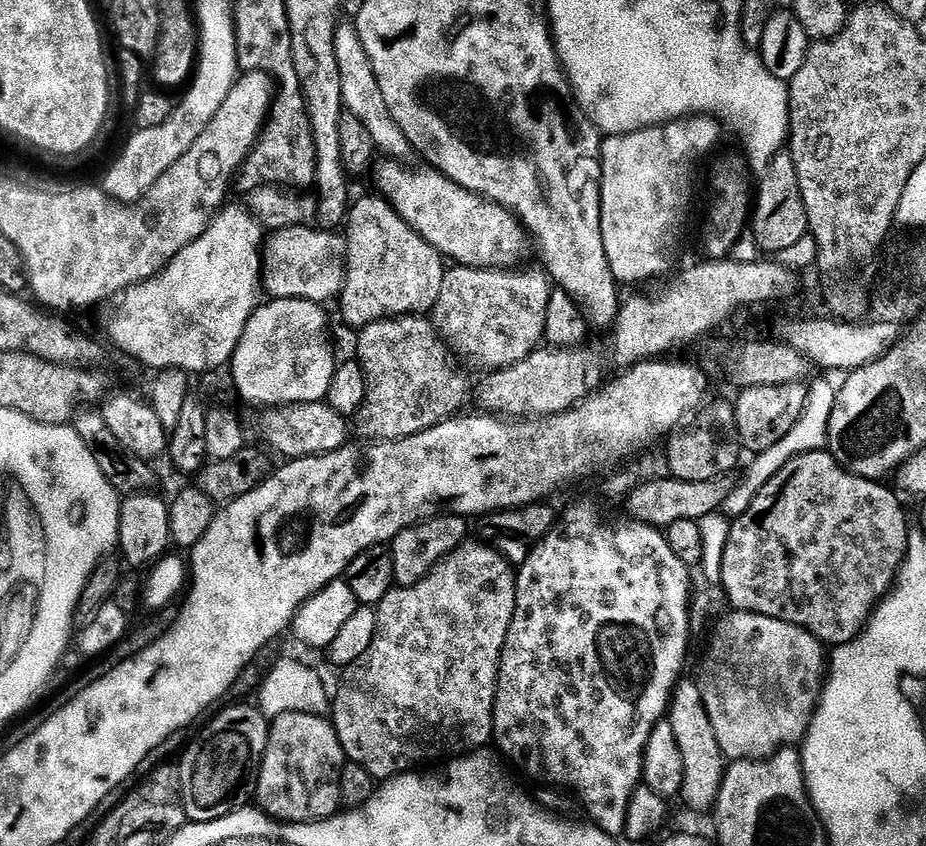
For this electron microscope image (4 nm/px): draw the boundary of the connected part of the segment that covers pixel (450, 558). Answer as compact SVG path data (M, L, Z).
M473 538L465 539L456 545L439 564L430 570L422 582L418 582L413 588L401 588L393 586L382 598L380 604L375 605L376 629L374 630L374 642L370 642L370 650L358 658L348 668L343 669L344 681L340 689L334 692L331 701L330 719L332 729L338 734L338 742L342 746L345 757L351 763L362 766L372 775L376 782L391 780L397 775L398 769L404 770L409 766L420 766L423 760L436 760L452 758L457 754L468 754L473 750L485 747L484 743L493 739L492 735L492 708L496 705L496 683L500 677L500 659L506 642L506 634L510 630L510 622L514 618L514 606L516 605L516 572L513 565L503 551L495 552L488 544L479 544Z

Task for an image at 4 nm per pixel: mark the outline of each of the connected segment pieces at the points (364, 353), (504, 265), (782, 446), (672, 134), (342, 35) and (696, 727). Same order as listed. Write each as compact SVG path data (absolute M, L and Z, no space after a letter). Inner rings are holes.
M423 315L385 318L359 329L357 336L354 354L357 364L364 371L366 394L354 418L354 426L355 429L357 426L360 435L368 439L365 441L405 440L419 436L463 409L460 407L468 396L468 380L462 373L452 369L452 364L448 361L450 349L431 319Z
M388 158L385 159L385 164L377 163L376 168L376 188L375 191L379 195L383 196L389 204L392 205L392 209L397 212L408 225L411 226L421 238L427 241L428 244L432 245L437 252L444 258L447 258L449 261L455 262L457 265L466 267L466 268L499 268L501 270L507 269L509 266L516 266L520 259L528 252L528 240L530 244L530 236L527 231L521 226L520 222L512 215L508 209L503 208L501 204L494 204L491 200L485 200L476 195L476 193L466 190L462 186L455 184L450 177L445 176L443 172L439 170L433 170L433 172L411 172L408 168L403 168L403 163L397 162L395 159Z
M812 384L808 391L808 402L805 406L800 420L796 422L796 426L792 428L788 436L782 438L772 448L766 452L759 453L747 474L744 482L739 482L733 487L729 498L726 498L723 506L723 513L728 514L730 518L741 516L753 504L753 498L777 476L783 469L789 467L792 461L809 453L817 452L825 449L829 443L828 432L830 415L833 413L834 402L836 401L835 387L830 387L826 384Z
M697 114L619 137L618 144L628 149L603 149L606 182L600 186L600 233L617 281L636 284L646 274L656 278L667 270L668 256L664 252L674 251L684 236L696 163L715 150L720 127L719 119Z
M339 23L336 27L334 40L335 58L338 63L338 70L342 79L342 94L345 109L352 112L366 126L370 134L373 145L380 148L392 158L404 158L410 151L408 139L404 136L404 131L397 126L390 110L386 106L386 98L382 98L382 90L378 86L378 78L370 66L370 58L362 46L362 40L353 23Z
M681 681L673 692L669 711L674 738L678 738L678 748L682 750L684 766L682 800L688 803L688 808L692 812L711 813L716 807L716 799L724 781L726 757L718 746L718 738L714 738L714 726L710 726L710 718L706 714L699 685L695 681L693 683Z

